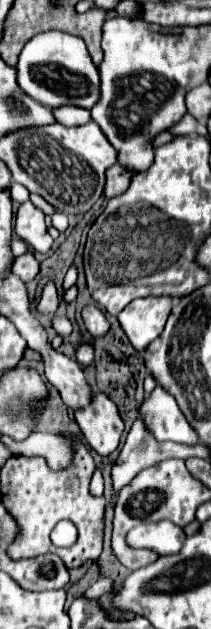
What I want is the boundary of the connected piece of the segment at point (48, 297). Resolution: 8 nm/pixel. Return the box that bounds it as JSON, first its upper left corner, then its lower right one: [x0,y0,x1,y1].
[37,282,59,316]

